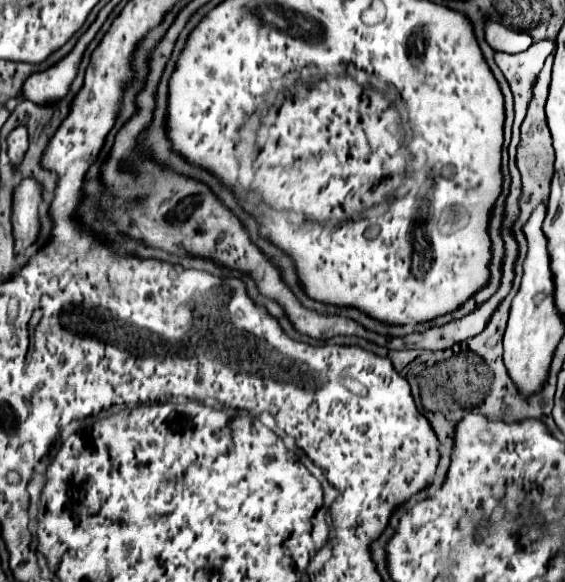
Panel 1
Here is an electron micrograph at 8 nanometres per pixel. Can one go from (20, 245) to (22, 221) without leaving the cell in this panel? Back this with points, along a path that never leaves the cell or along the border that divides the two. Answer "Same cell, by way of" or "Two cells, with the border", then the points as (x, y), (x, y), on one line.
Same cell, by way of (24, 233)

